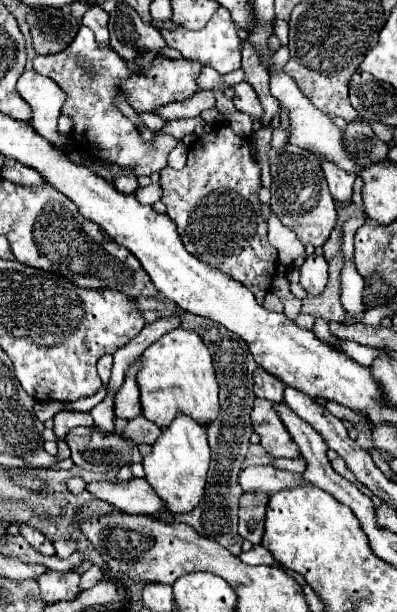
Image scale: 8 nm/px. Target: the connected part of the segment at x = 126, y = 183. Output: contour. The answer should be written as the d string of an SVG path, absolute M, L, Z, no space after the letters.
M118 176L118 178L114 180L114 186L116 186L116 190L122 192L122 194L134 194L136 188L138 188L138 182L136 182L136 178Z

